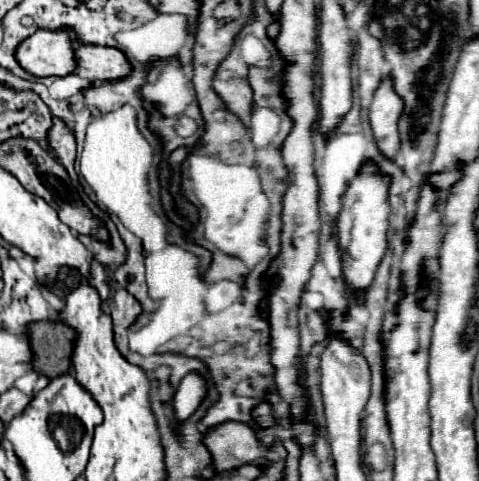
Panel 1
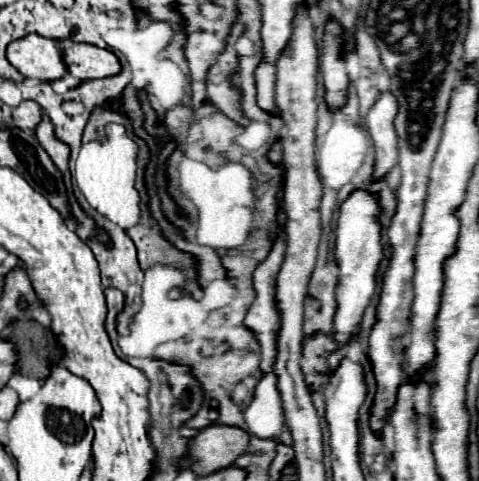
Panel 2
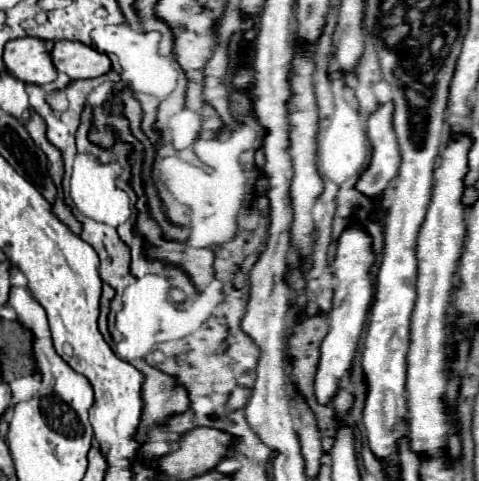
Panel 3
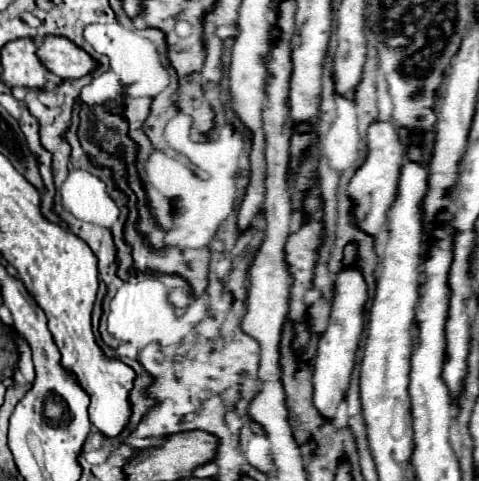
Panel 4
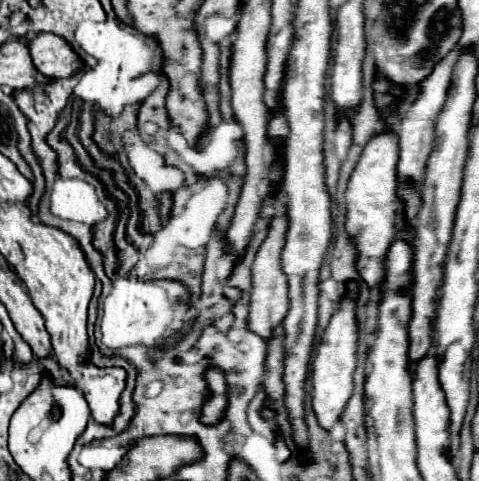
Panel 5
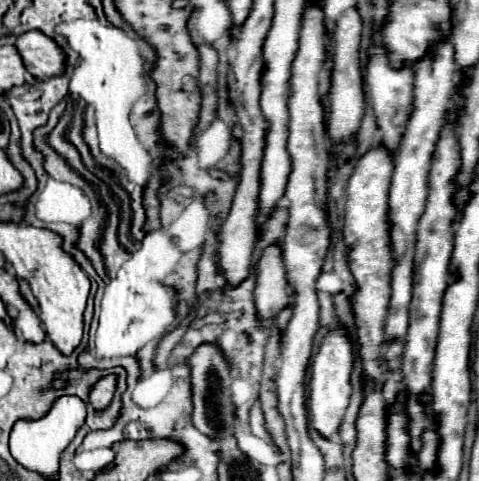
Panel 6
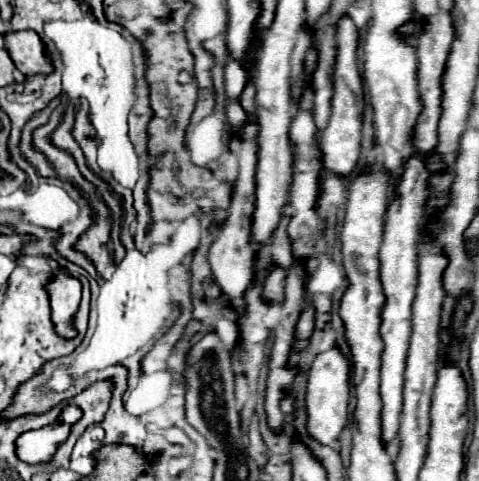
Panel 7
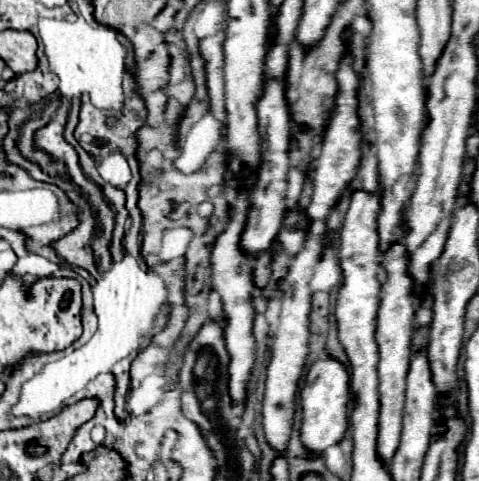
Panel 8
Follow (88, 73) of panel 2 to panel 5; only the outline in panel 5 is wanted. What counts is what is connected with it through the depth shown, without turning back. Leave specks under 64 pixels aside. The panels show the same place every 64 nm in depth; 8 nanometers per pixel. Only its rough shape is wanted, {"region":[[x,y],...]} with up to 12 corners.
{"region":[[38,34],[28,44],[44,76],[70,78],[84,60],[64,38]]}

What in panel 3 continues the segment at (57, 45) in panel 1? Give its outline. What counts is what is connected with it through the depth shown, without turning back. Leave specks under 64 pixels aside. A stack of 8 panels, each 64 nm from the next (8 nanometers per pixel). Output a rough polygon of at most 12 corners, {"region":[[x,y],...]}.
{"region":[[40,38],[4,46],[4,64],[22,82],[54,82],[58,70]]}

